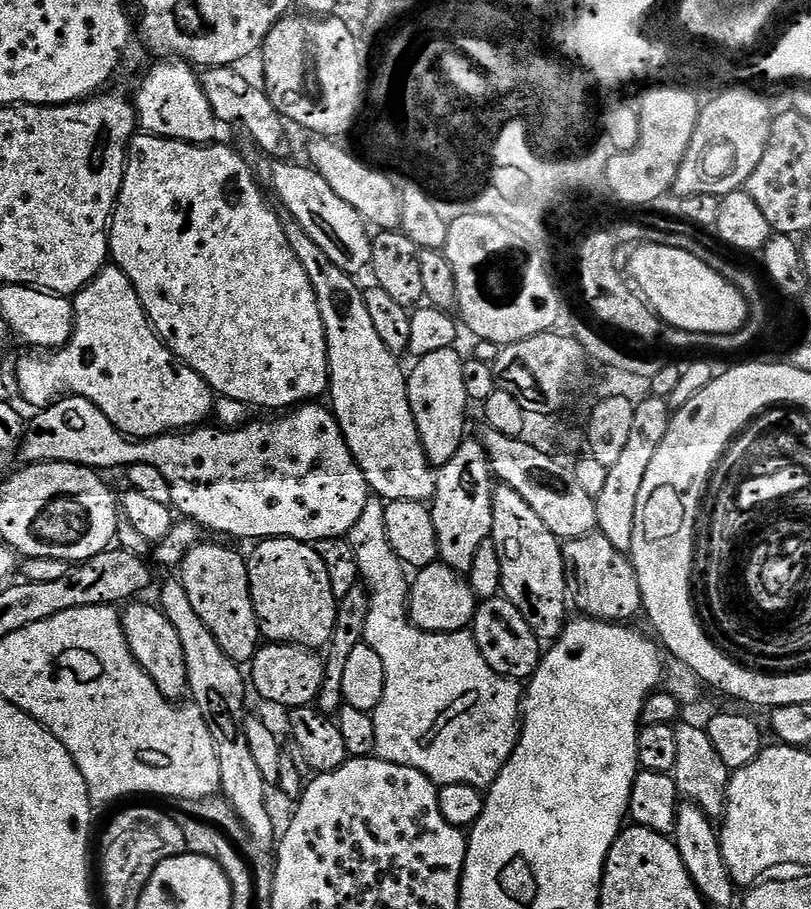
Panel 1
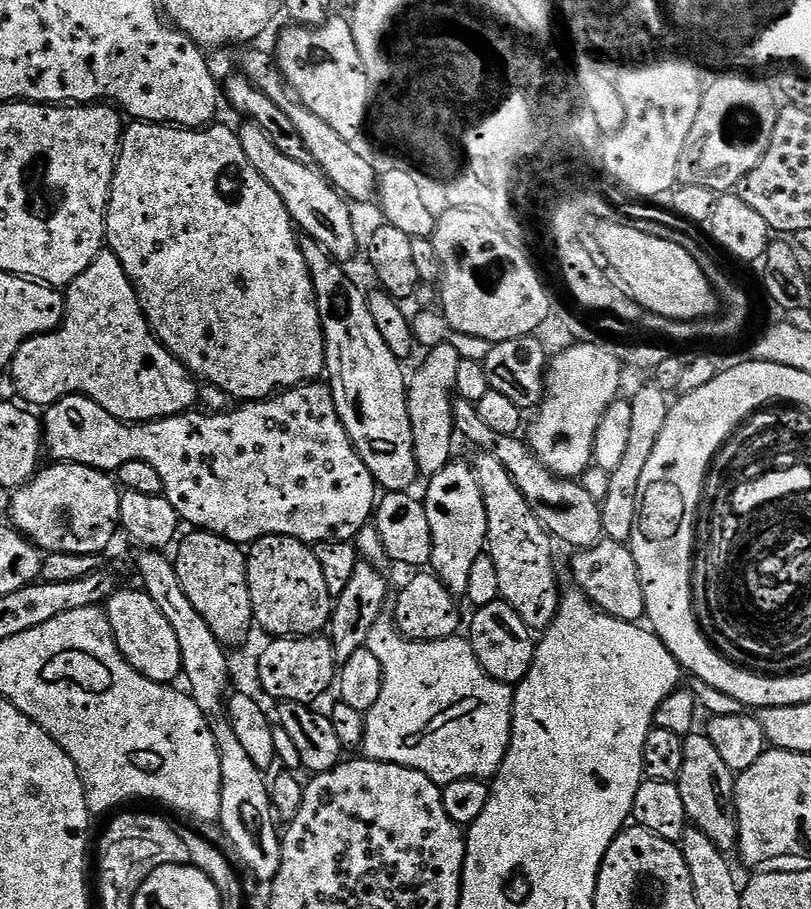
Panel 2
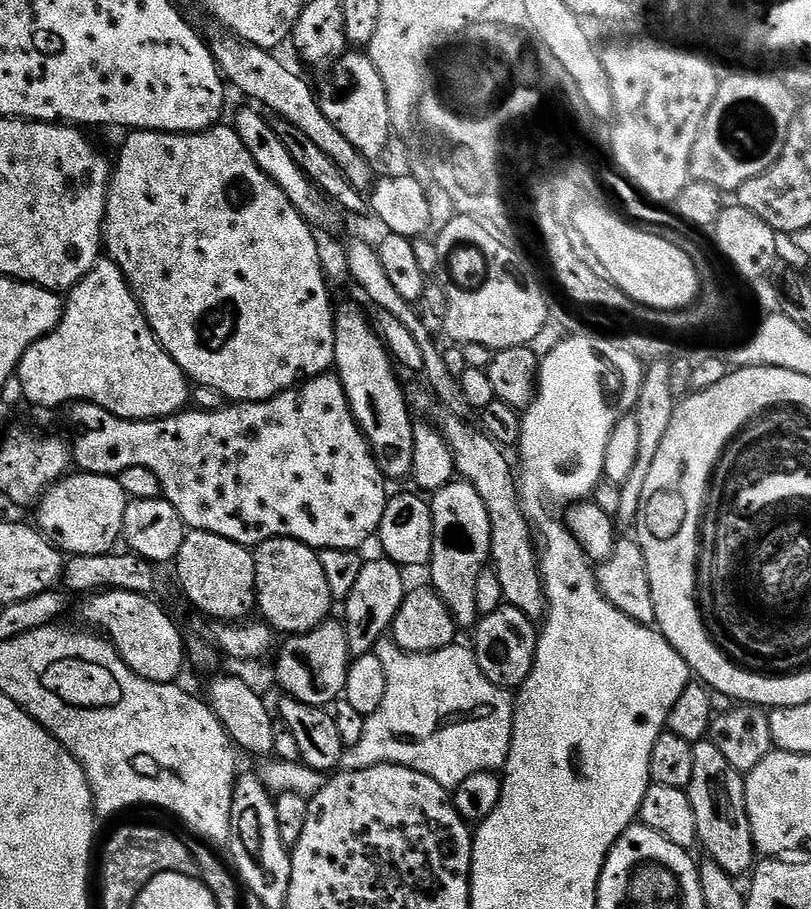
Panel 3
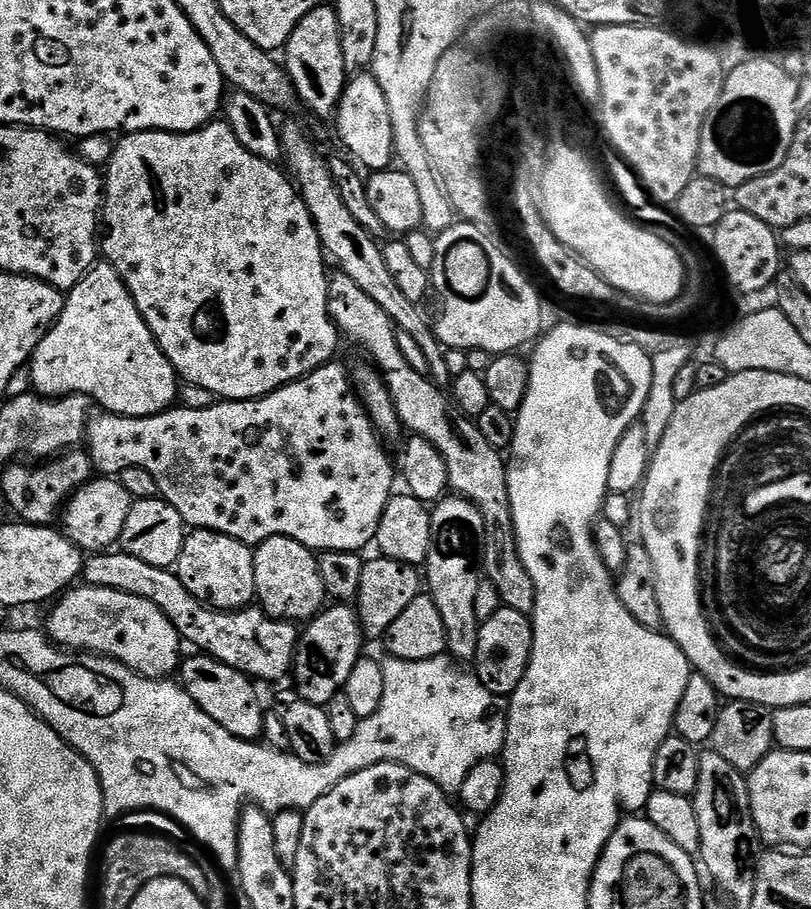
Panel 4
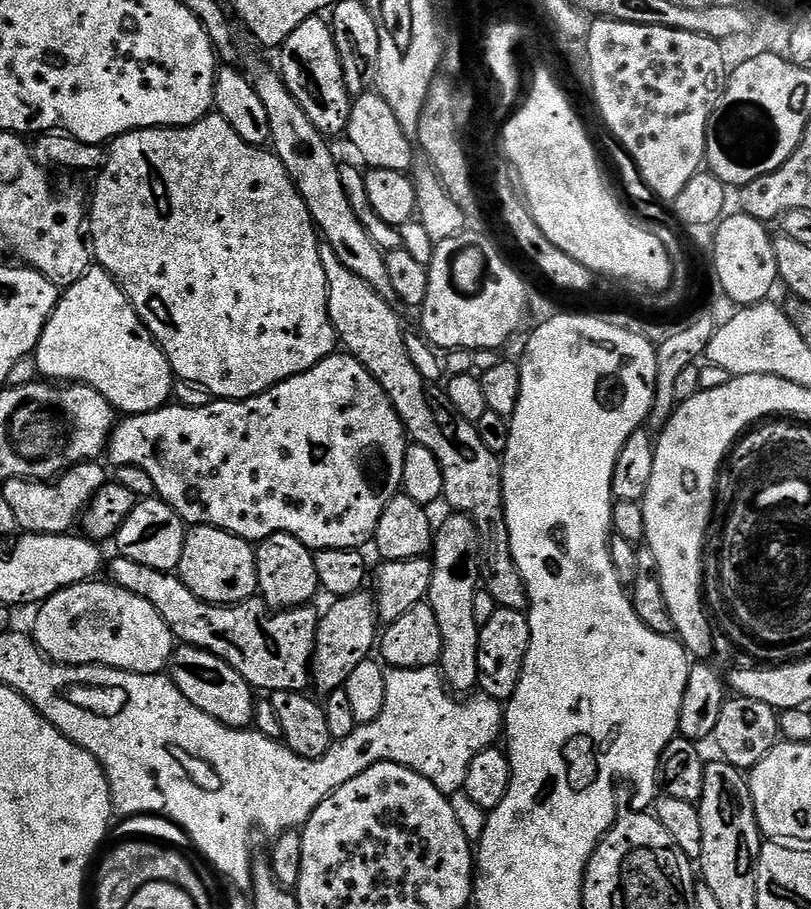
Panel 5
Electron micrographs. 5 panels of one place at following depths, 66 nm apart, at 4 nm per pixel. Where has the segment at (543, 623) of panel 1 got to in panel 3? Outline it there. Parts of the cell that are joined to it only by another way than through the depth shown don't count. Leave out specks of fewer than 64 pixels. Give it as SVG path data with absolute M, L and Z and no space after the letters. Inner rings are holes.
M447 414L441 417L438 427L454 456L456 476L470 482L470 486L478 490L478 498L482 498L490 514L490 560L498 574L498 582L502 582L504 603L522 610L522 614L529 616L533 622L539 621L547 613L548 600L544 596L544 583L534 547L534 529L524 517L524 509L520 507L518 480L513 465L512 468L508 465L504 457L505 449L491 440L475 423Z

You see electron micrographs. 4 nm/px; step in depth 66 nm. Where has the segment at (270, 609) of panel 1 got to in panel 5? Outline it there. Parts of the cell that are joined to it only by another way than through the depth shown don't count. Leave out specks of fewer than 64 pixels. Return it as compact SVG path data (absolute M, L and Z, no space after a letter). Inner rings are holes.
M274 534L267 536L266 539L259 541L255 545L256 550L256 587L258 589L259 599L263 600L269 608L273 610L287 610L289 608L302 608L313 603L316 592L321 591L318 582L318 570L314 567L316 561L313 549L307 548L298 538L290 534Z

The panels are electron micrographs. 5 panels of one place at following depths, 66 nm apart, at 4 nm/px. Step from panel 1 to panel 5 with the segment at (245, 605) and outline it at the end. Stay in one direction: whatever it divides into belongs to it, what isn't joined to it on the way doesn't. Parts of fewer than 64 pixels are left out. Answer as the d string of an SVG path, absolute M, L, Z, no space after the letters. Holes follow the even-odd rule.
M197 524L184 533L184 549L178 569L180 581L200 600L208 604L240 604L257 595L256 587L256 550L249 541L230 534L209 524Z

